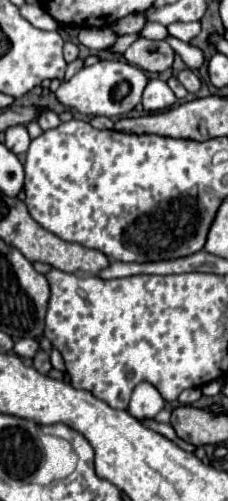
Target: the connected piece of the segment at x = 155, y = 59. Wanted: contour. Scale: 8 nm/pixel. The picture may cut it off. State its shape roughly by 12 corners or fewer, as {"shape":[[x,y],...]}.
{"shape":[[139,38],[125,50],[125,60],[147,72],[173,64],[165,40]]}

